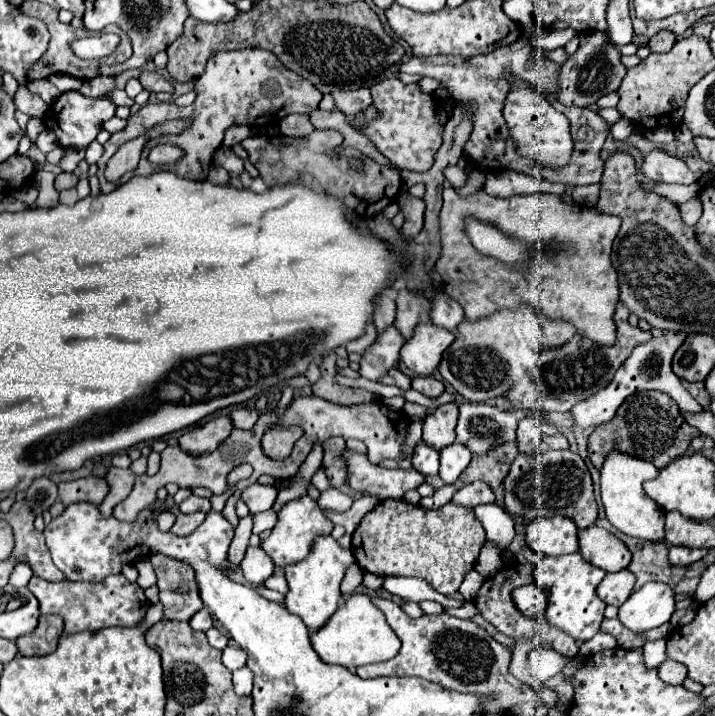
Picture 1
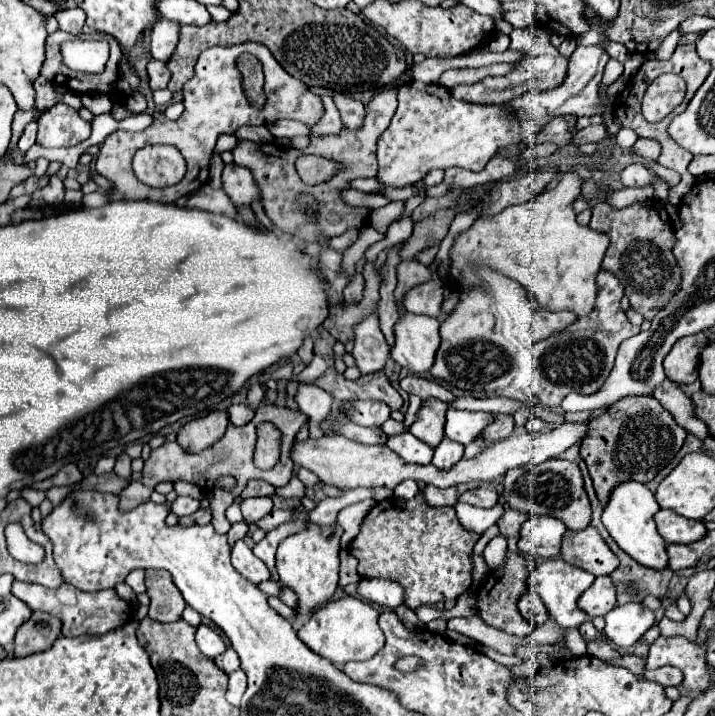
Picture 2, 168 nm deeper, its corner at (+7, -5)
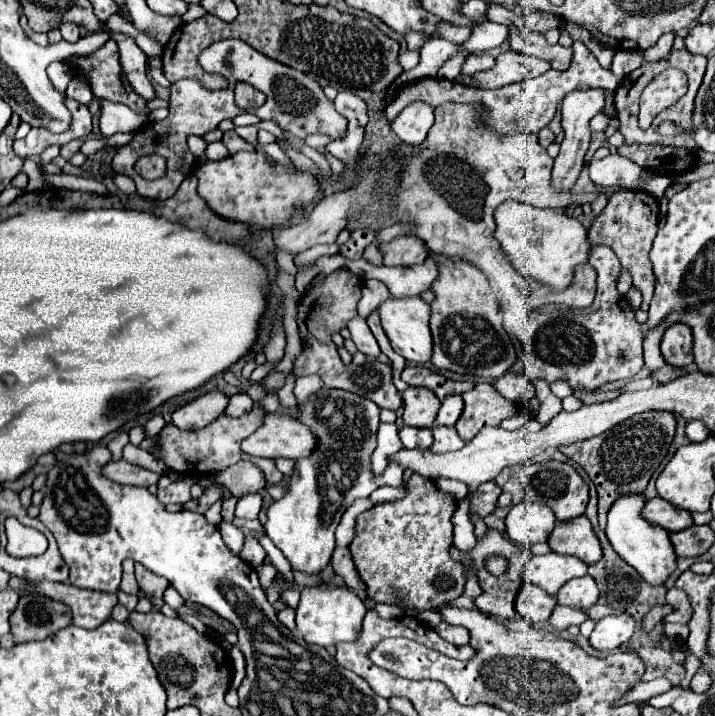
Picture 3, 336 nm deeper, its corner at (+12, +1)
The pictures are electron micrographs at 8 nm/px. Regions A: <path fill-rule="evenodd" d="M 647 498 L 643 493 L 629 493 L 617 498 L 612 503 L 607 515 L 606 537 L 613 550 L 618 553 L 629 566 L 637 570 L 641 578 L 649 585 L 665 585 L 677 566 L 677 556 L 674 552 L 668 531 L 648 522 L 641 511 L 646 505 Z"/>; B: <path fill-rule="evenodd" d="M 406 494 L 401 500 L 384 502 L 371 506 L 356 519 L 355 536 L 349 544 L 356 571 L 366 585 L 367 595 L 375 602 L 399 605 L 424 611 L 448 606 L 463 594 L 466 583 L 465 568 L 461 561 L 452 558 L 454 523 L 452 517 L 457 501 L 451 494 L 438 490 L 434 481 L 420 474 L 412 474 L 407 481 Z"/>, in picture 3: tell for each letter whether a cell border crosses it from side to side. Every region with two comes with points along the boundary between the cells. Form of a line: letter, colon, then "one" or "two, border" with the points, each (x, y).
A: one
B: one

